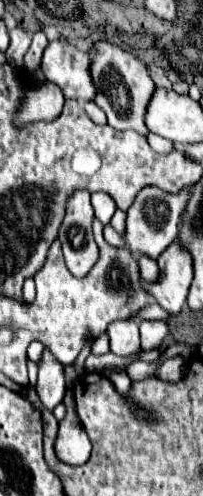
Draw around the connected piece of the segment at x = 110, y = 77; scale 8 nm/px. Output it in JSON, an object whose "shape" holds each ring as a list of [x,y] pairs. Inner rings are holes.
{"shape":[[[101,39],[93,43],[93,57],[89,71],[93,85],[97,89],[95,103],[105,111],[109,125],[119,131],[133,129],[141,135],[147,135],[149,131],[145,127],[145,107],[149,105],[149,95],[153,95],[155,91],[155,83],[151,81],[147,67],[131,51]]]}

